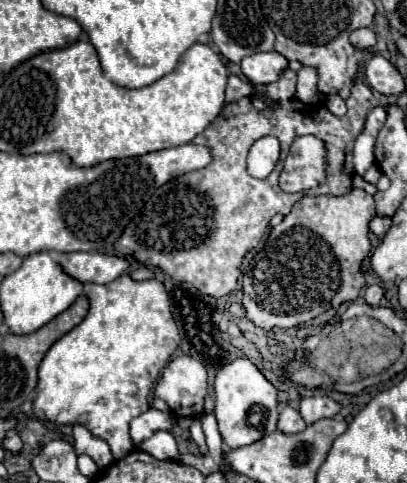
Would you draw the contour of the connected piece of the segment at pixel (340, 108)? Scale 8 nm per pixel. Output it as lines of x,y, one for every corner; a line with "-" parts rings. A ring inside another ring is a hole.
328,95
326,97
326,107
334,113
334,115
344,115
346,113
346,103
340,95

